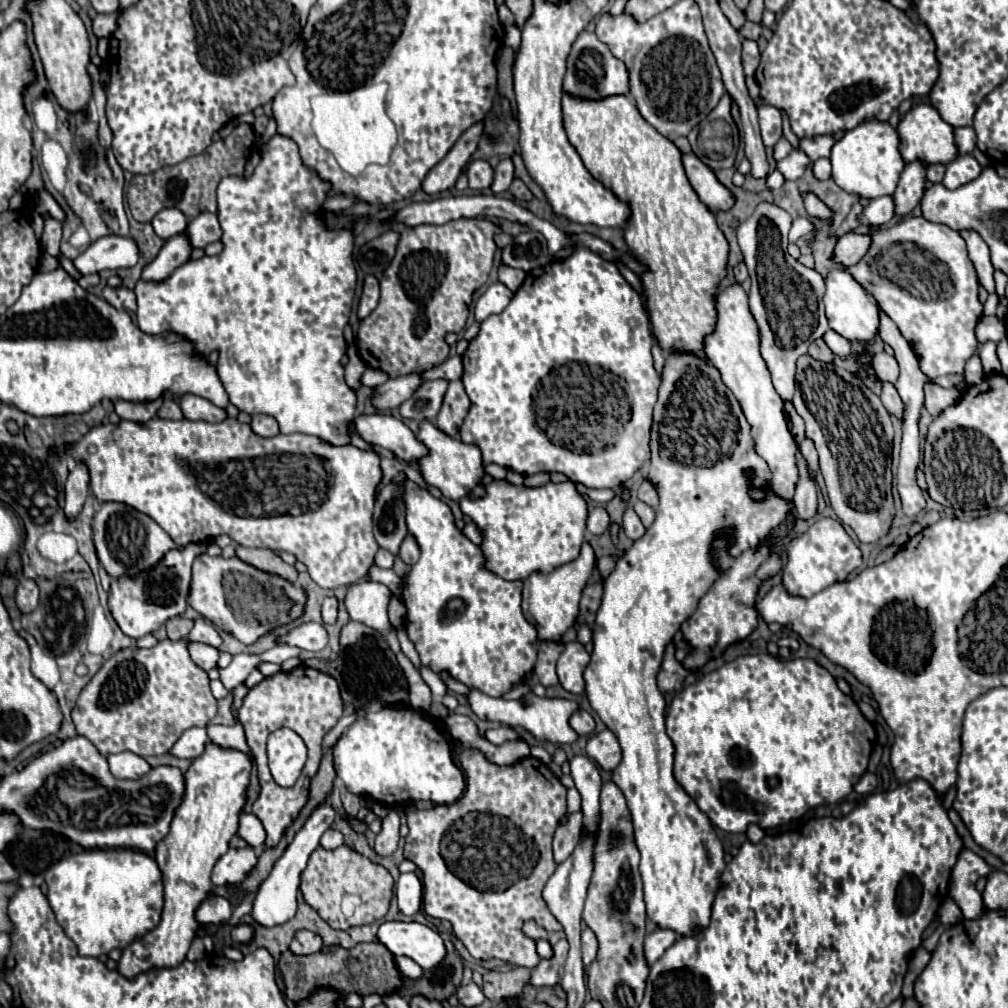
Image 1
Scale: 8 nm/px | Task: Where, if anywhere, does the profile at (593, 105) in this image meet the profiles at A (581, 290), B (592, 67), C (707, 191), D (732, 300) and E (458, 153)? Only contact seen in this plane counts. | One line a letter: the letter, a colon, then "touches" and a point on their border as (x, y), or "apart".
A: touches (648, 317)
B: touches (594, 98)
C: touches (692, 186)
D: touches (713, 321)
E: apart

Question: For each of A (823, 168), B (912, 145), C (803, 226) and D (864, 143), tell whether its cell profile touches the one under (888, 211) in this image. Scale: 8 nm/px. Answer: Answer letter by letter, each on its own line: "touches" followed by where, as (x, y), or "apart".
A: apart
B: apart
C: apart
D: touches (881, 196)

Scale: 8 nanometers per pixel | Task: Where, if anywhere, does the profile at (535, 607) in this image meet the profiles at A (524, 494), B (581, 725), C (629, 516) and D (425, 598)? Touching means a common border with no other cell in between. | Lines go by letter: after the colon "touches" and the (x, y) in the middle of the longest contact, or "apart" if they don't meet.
A: touches (558, 567)
B: apart
C: apart
D: touches (524, 615)

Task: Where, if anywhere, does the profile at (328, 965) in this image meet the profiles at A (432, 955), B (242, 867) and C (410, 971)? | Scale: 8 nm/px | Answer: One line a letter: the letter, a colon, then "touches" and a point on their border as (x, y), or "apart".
A: touches (387, 948)
B: apart
C: touches (398, 969)

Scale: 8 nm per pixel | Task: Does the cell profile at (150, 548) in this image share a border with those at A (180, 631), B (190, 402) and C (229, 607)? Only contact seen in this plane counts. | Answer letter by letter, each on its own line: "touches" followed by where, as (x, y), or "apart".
A: apart
B: apart
C: apart

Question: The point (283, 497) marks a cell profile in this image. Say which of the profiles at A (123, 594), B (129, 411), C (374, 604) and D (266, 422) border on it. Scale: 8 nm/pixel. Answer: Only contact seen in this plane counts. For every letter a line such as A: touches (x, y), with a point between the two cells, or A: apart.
A: touches (191, 542)
B: touches (139, 422)
C: touches (358, 581)
D: touches (261, 436)

